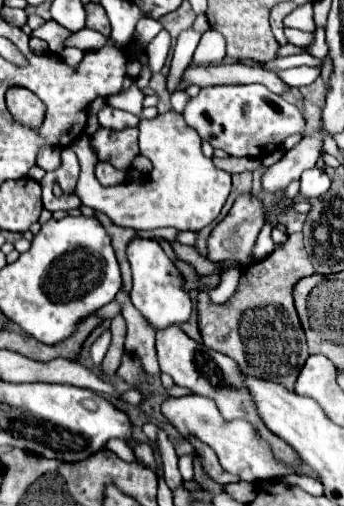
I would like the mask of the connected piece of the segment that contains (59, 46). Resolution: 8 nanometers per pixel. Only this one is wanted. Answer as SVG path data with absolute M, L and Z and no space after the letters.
M54 19L48 21L48 29L34 29L32 31L32 37L38 37L38 39L44 39L48 43L48 49L56 55L62 53L64 49L64 41L70 37L72 33L68 29L62 29L62 25L54 23Z

